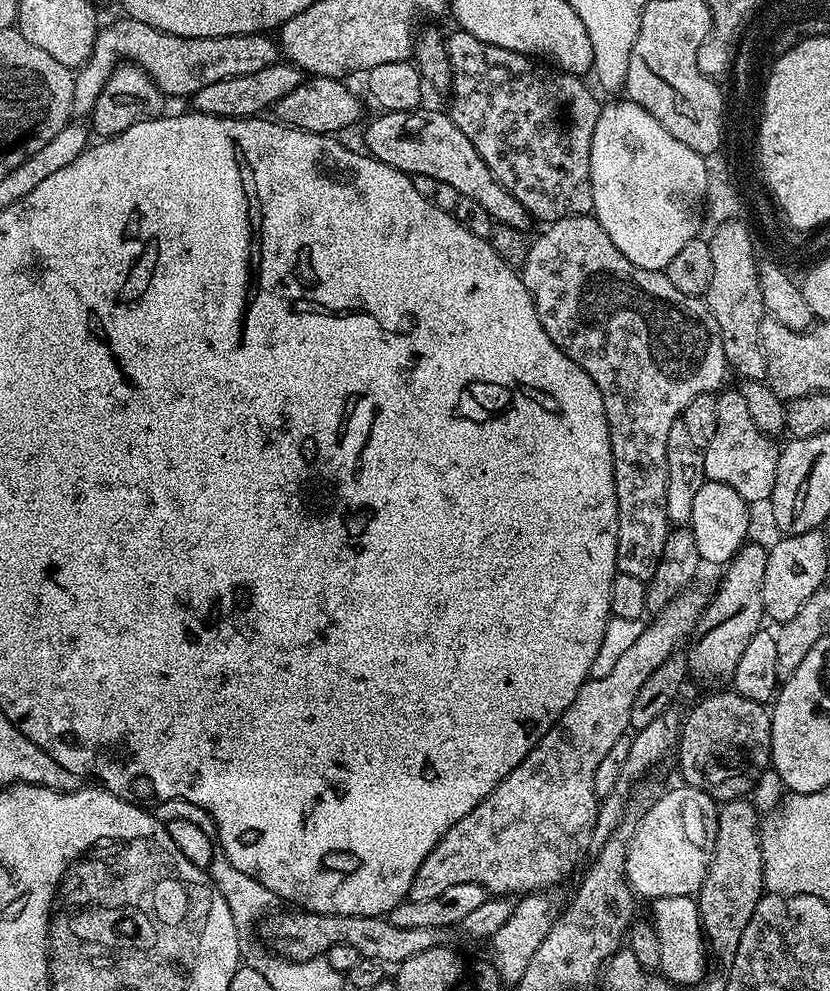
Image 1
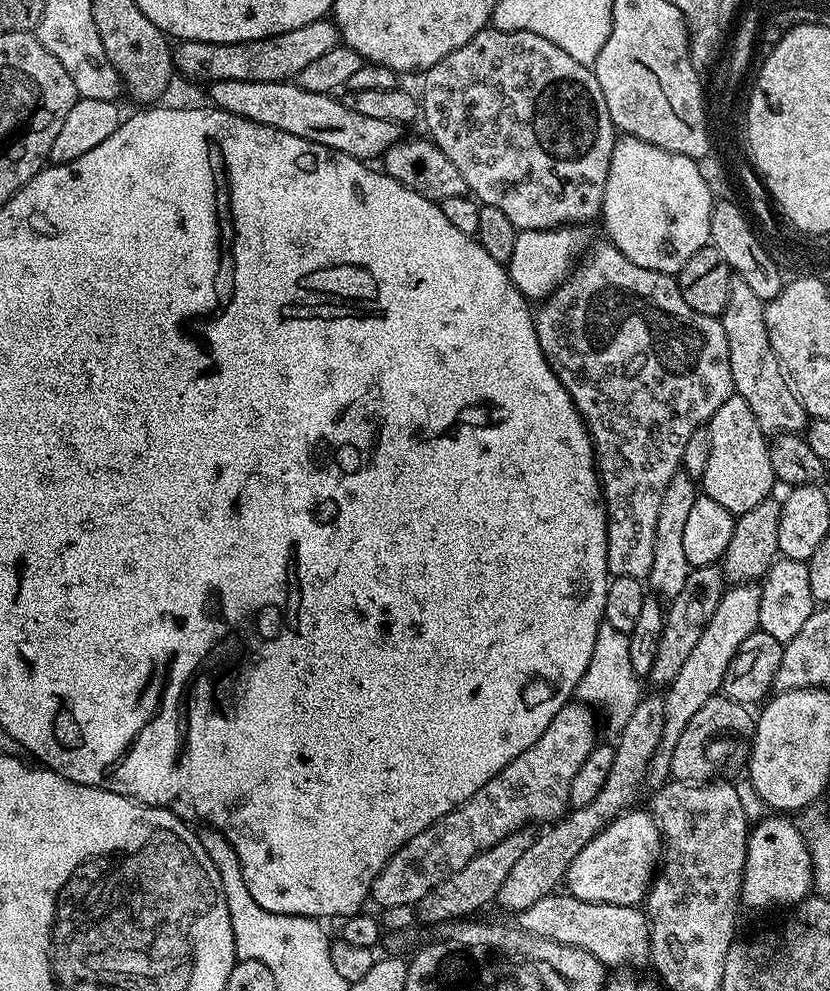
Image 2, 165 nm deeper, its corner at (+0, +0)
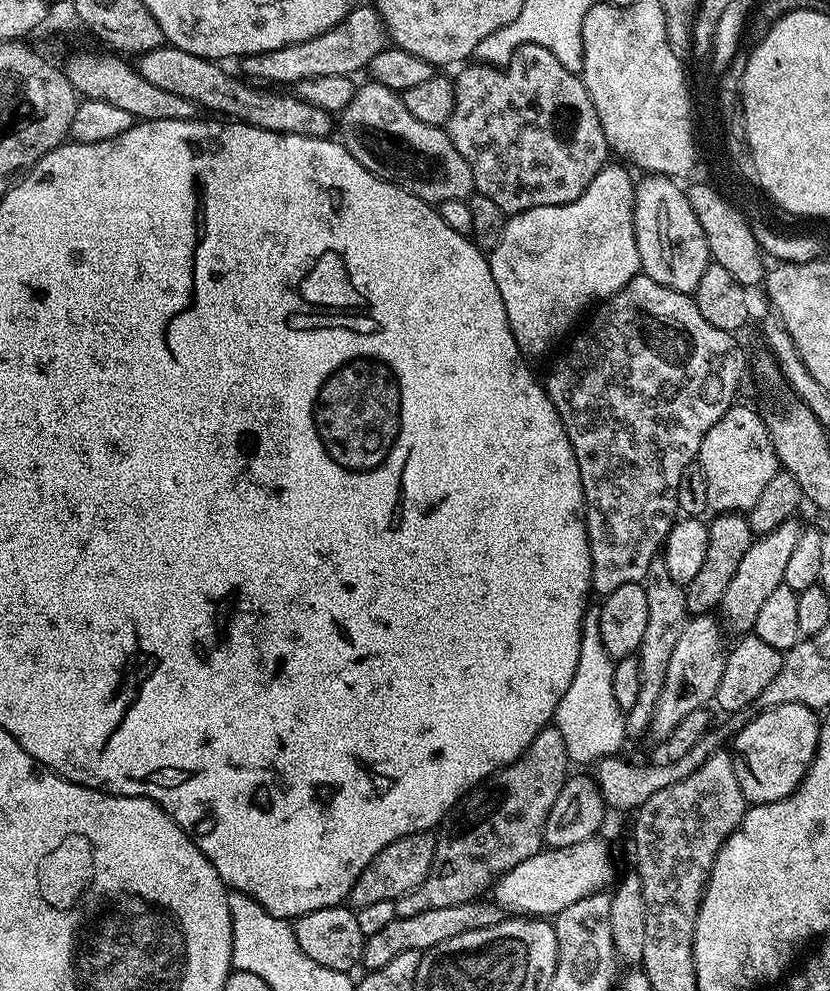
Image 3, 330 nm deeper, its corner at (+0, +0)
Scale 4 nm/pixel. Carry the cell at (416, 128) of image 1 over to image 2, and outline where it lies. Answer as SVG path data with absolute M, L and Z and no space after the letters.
M213 80L207 88L208 96L212 99L209 101L222 112L277 128L310 142L318 142L330 150L353 156L355 160L372 162L375 156L376 159L383 157L401 139L401 125L358 114L358 110L351 103L343 104L336 100L340 98L332 94L314 94L310 90L302 90L296 82Z

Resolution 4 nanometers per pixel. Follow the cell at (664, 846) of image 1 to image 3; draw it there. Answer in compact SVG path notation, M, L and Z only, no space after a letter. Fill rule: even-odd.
M601 838L578 842L578 846L561 848L545 847L535 852L526 862L518 862L496 881L490 896L501 909L528 918L555 918L566 906L574 906L578 898L586 898L591 892L611 885L612 852ZM612 880L612 881L611 881ZM609 883L609 884L608 884ZM608 884L608 885L604 885Z

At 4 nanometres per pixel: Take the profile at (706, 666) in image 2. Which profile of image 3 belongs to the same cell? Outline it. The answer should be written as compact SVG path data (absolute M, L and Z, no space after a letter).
M793 518L782 522L778 530L772 530L765 536L756 536L750 550L738 562L738 571L730 578L730 586L726 586L726 594L720 600L720 608L724 616L722 620L736 631L736 634L748 634L756 627L758 610L766 603L766 597L784 583L786 562L790 562L790 554L794 554L794 546L798 546L798 538L802 531L799 519Z

